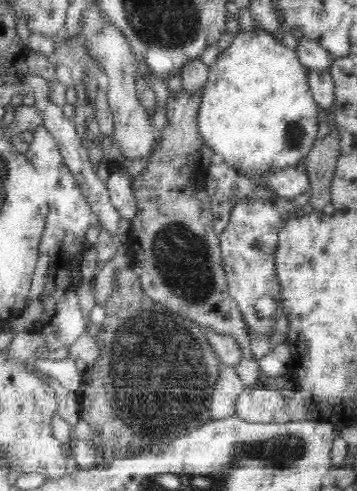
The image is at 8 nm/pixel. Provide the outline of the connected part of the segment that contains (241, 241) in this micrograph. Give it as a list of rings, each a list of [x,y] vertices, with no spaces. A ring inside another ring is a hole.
[[[247,197],[234,204],[227,226],[220,232],[220,251],[230,293],[239,305],[246,329],[255,335],[267,335],[269,338],[275,322],[284,314],[279,308],[273,316],[261,318],[255,310],[255,300],[263,296],[271,296],[277,300],[282,293],[274,259],[282,222],[281,213],[282,211],[269,201]]]

